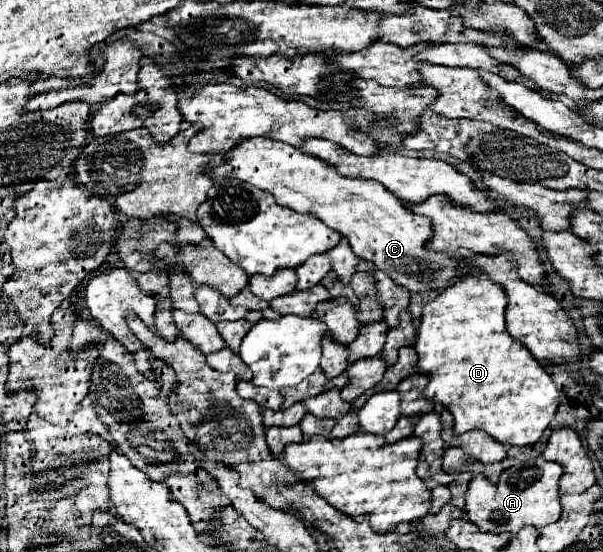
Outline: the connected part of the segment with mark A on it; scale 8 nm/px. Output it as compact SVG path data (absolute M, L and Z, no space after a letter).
M537 458L537 464L519 462L513 468L501 472L497 484L489 484L483 474L475 474L465 492L467 518L477 524L481 532L493 534L519 534L523 526L533 526L537 530L553 524L561 516L559 504L559 488L557 480L563 474L563 468L557 462L549 462L545 458Z

